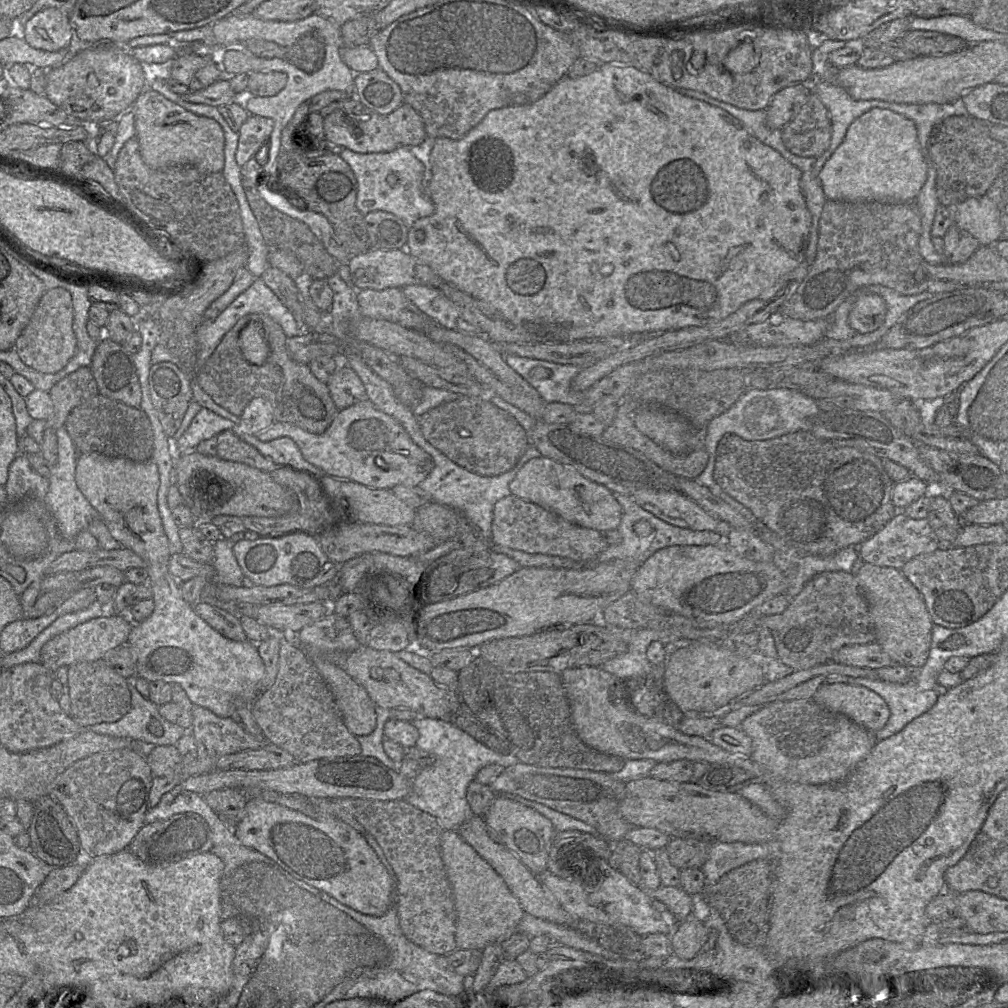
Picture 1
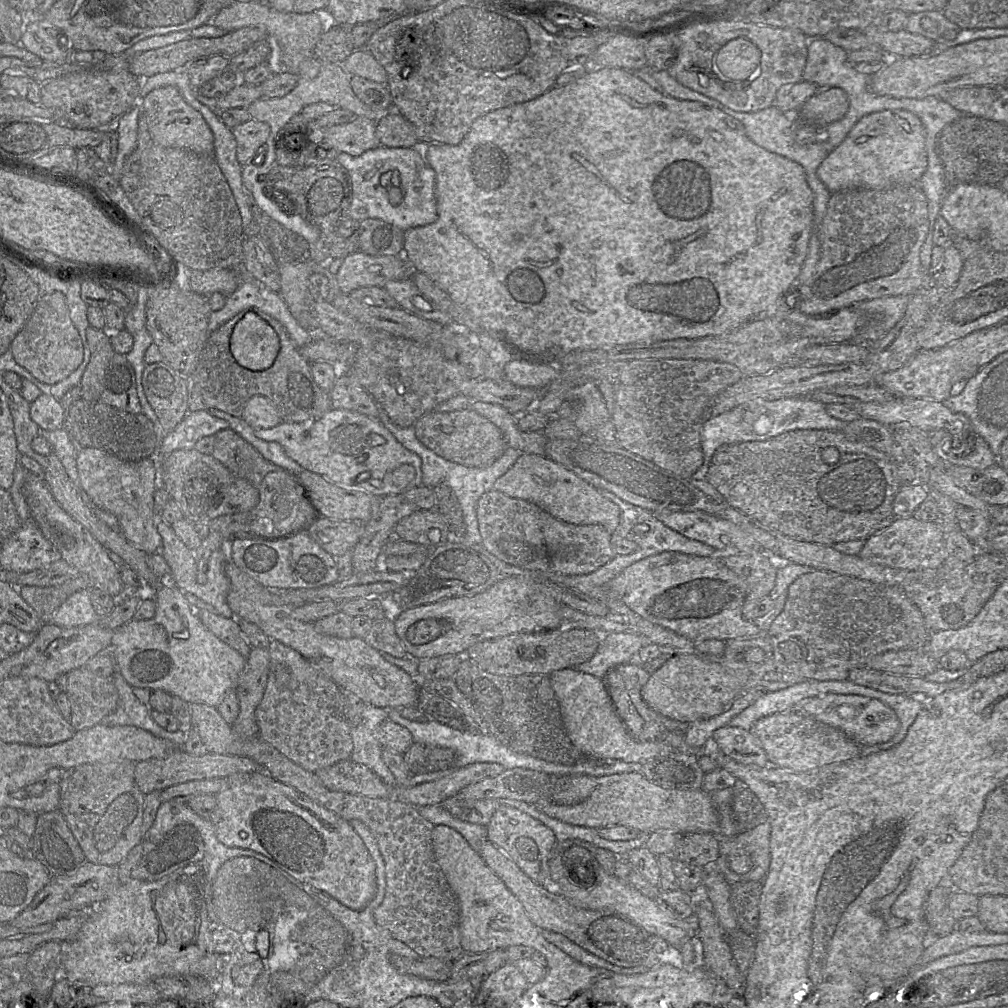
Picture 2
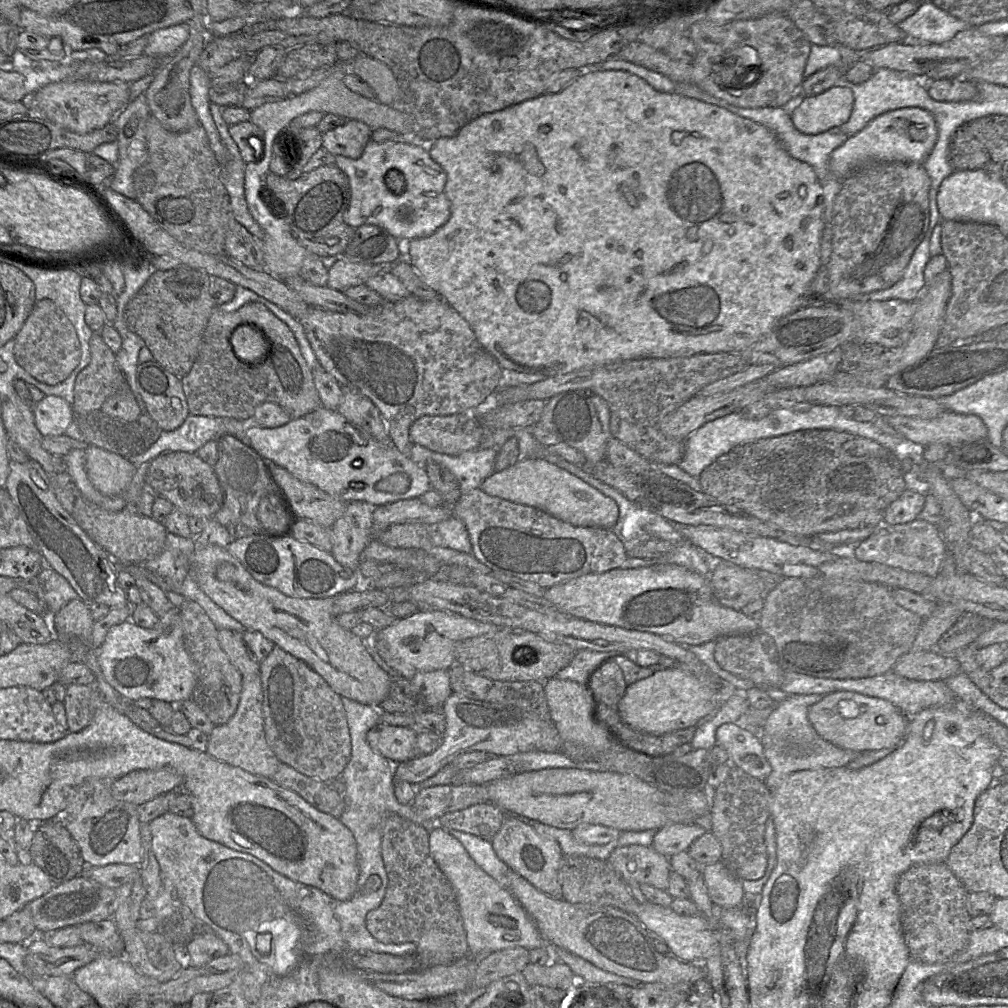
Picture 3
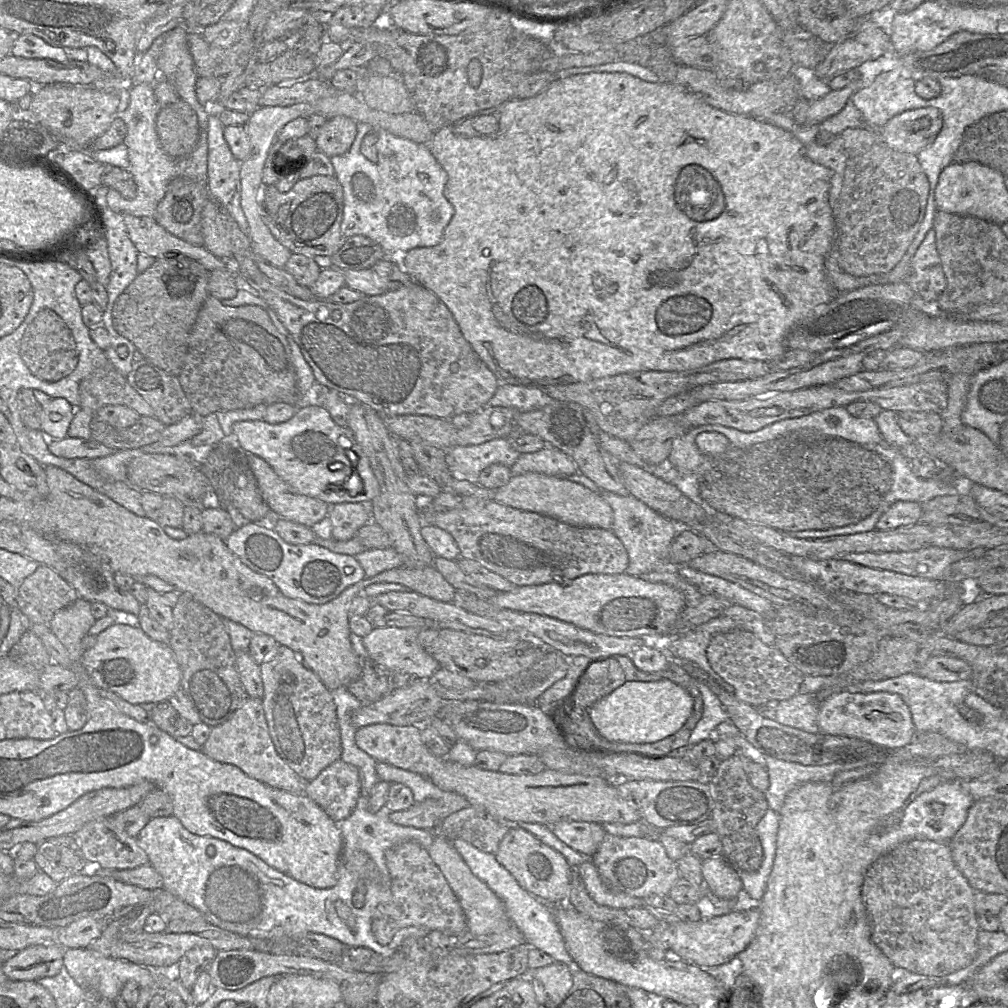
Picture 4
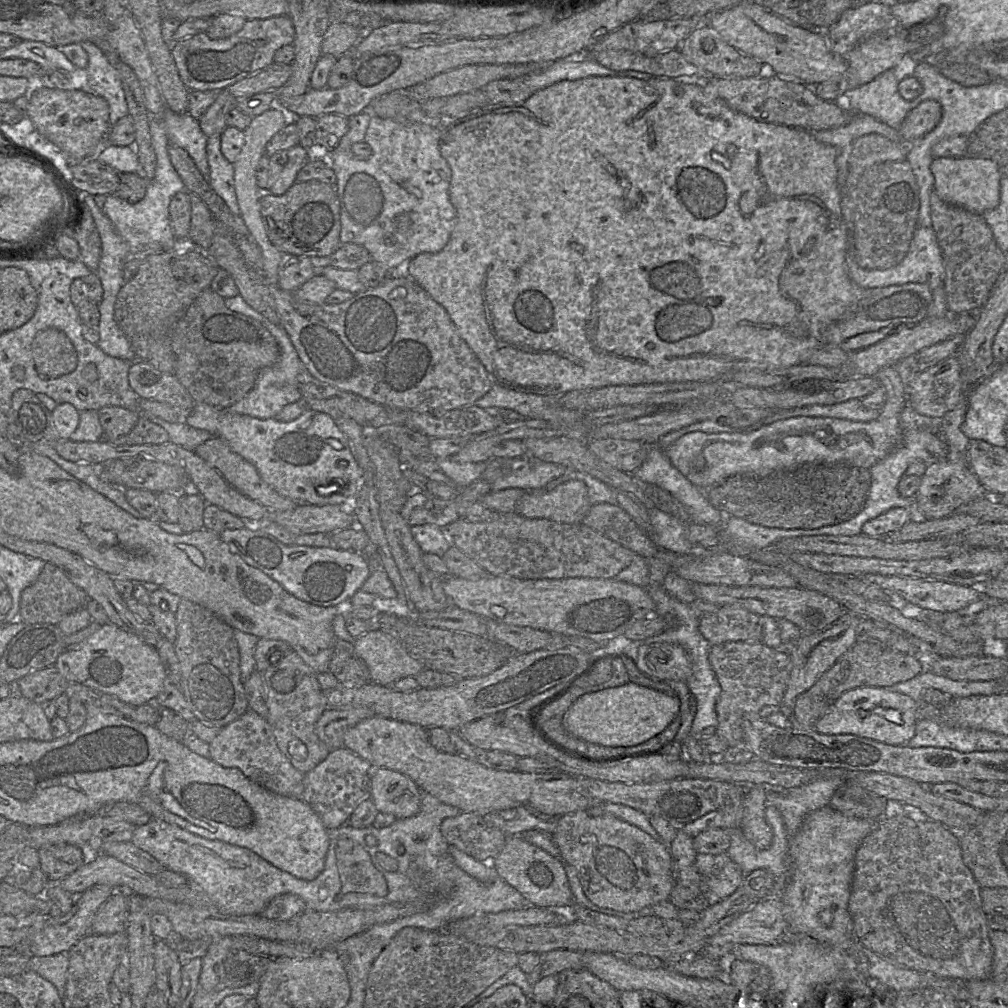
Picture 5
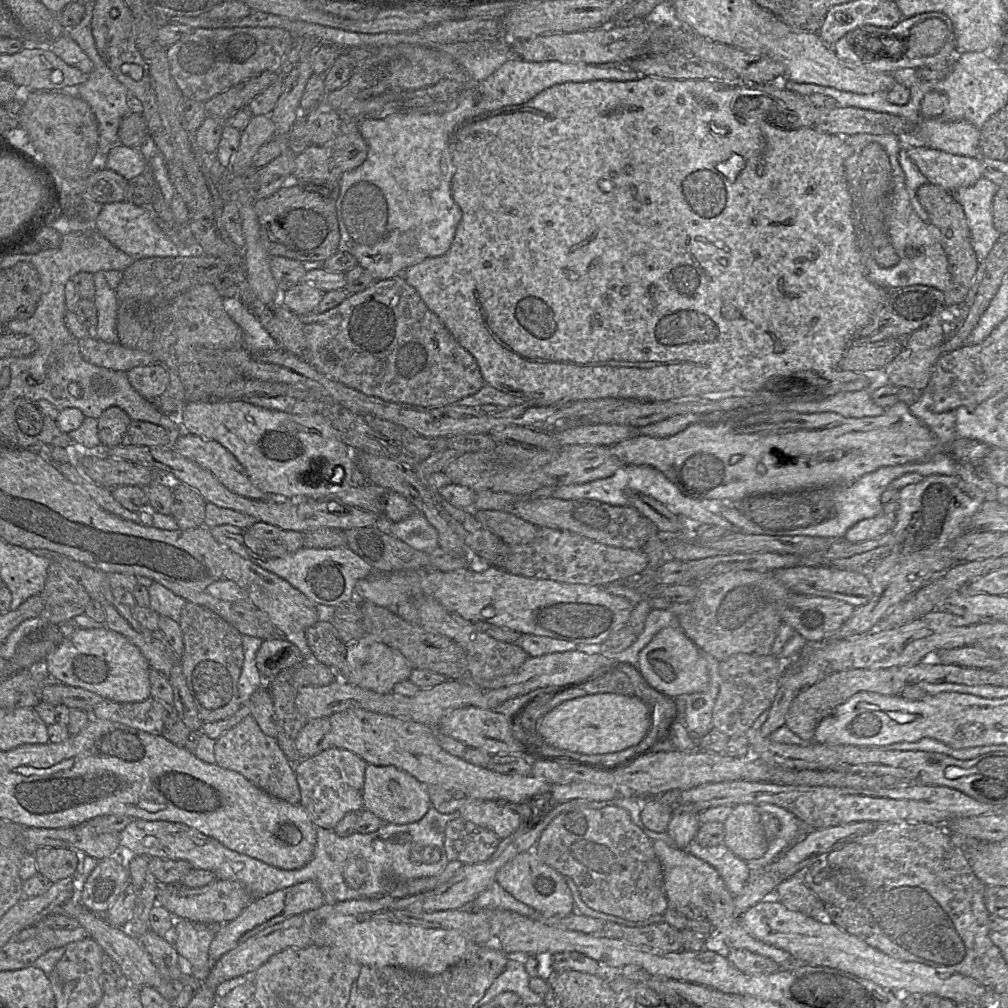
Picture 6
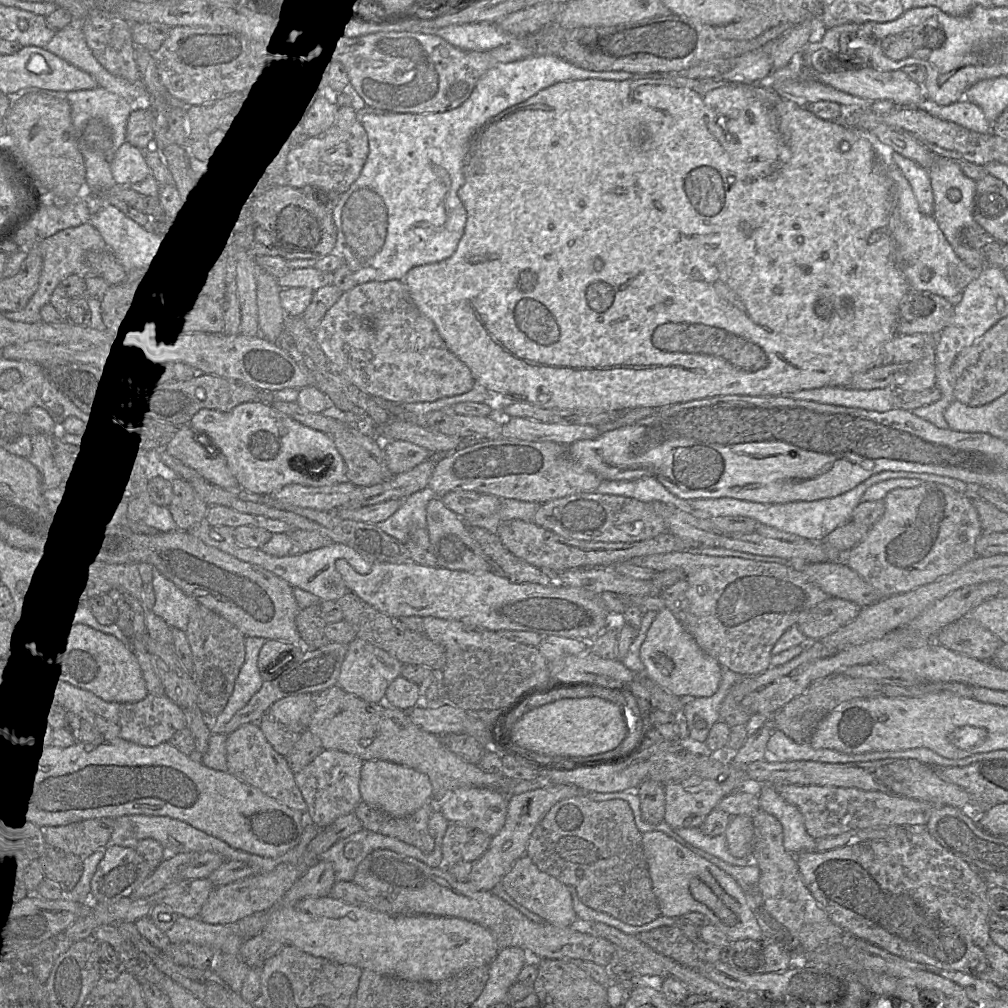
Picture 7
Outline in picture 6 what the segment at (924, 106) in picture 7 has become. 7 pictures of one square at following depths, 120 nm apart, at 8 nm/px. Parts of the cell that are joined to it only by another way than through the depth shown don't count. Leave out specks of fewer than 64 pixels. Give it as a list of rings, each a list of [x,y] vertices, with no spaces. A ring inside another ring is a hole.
[[[919,115],[922,121],[915,125],[912,133],[901,134],[903,149],[909,147],[929,147],[953,155],[979,157],[980,131],[972,124],[959,121],[946,121],[940,118],[927,118]]]

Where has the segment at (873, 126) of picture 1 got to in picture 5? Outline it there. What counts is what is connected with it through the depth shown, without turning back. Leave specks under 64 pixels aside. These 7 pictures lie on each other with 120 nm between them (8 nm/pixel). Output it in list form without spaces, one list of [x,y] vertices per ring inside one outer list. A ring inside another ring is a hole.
[[[925,100],[908,113],[898,133],[907,145],[931,132],[942,118],[942,107],[935,100]]]

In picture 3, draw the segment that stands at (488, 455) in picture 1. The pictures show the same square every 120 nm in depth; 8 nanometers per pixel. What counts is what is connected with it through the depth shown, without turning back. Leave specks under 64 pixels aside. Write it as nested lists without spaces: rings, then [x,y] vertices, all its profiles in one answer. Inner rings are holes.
[[[474,413],[425,415],[414,421],[409,429],[409,437],[413,444],[446,455],[460,455],[479,448],[483,436],[484,429]]]

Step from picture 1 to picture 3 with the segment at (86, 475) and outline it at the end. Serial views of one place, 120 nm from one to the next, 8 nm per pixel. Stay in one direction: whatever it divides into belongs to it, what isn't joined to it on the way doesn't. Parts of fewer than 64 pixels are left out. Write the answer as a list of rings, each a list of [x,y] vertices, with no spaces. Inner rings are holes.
[[[88,445],[85,454],[85,469],[92,485],[104,495],[124,496],[127,501],[125,509],[137,511],[147,465],[137,469],[127,458],[95,445]],[[173,607],[153,628],[143,628],[132,620],[113,626],[96,650],[105,680],[127,701],[140,698],[177,704],[190,700],[197,681],[197,667],[190,658],[183,639],[179,609]]]

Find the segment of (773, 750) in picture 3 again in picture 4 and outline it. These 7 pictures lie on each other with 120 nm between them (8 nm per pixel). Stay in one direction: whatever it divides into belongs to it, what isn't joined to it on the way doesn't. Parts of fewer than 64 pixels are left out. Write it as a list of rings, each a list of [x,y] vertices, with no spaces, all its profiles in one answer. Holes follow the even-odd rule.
[[[797,693],[779,703],[775,721],[809,733],[819,733],[818,713],[822,702],[815,693]],[[764,756],[769,775],[766,798],[769,808],[779,813],[787,795],[799,785],[808,782],[831,783],[835,775],[845,770],[846,763],[806,766]]]

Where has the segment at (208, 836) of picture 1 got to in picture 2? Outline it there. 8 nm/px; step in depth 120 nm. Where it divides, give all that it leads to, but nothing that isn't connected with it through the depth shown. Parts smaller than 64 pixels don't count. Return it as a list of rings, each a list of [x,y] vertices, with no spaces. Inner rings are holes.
[[[182,823],[163,834],[158,840],[144,838],[117,866],[117,884],[132,879],[159,880],[189,864],[200,863],[204,857],[204,842],[199,830],[192,824]]]

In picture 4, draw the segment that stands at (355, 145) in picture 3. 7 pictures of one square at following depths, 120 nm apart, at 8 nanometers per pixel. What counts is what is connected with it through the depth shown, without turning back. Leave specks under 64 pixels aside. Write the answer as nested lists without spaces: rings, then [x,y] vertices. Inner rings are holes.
[[[346,116],[328,117],[317,137],[317,150],[329,158],[345,154],[355,140],[357,122]]]

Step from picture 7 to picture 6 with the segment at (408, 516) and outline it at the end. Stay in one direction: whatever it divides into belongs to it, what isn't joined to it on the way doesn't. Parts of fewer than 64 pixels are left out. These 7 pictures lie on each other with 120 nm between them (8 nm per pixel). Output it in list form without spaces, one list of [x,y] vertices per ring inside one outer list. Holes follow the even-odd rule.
[[[418,511],[399,522],[380,519],[375,526],[402,540],[417,551],[428,554],[439,547],[437,530]]]

